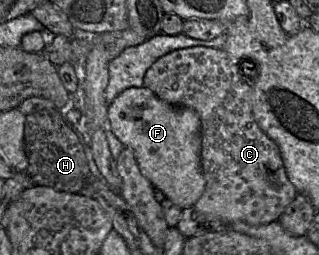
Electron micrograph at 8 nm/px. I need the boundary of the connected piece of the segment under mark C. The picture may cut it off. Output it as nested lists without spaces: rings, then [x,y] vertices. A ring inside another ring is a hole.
[[[203,46],[177,49],[160,57],[150,66],[150,68],[145,73],[143,87],[150,89],[159,99],[171,105],[194,109],[200,117],[202,137],[201,166],[206,180],[206,186],[202,196],[198,202],[193,205],[193,207],[197,211],[214,215],[226,221],[242,221],[249,225],[268,224],[279,220],[284,210],[297,196],[298,191],[289,180],[279,147],[261,130],[254,118],[252,111],[253,86],[251,85],[251,81],[248,81],[247,75],[240,74],[237,62],[238,59],[230,56],[223,49],[214,49]]]

